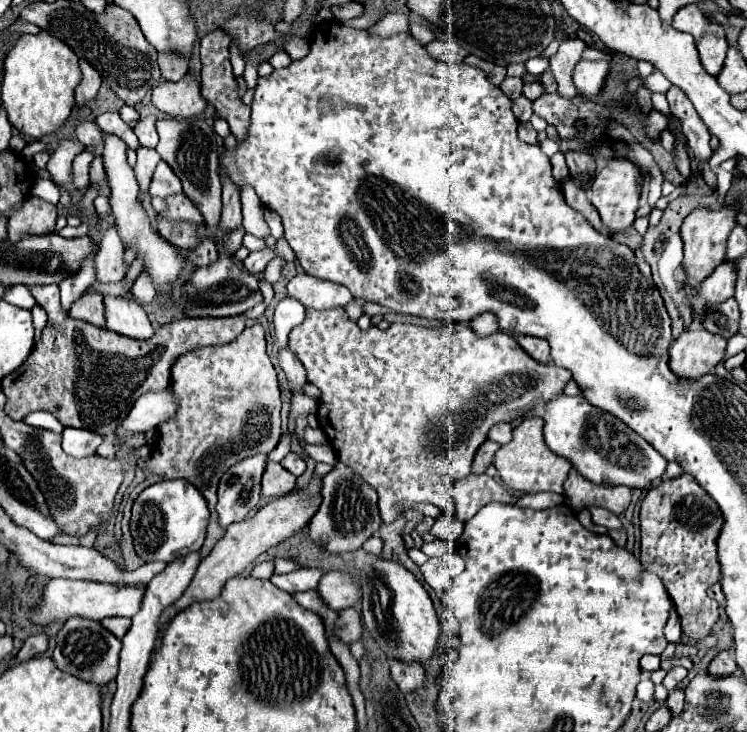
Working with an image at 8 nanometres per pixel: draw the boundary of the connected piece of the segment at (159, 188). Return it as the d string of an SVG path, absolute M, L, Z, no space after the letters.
M160 161L160 165L156 167L156 171L152 175L152 181L150 181L150 187L148 187L148 195L166 199L166 197L176 195L176 193L182 193L182 183L174 175L174 171L168 169L168 165L164 165L164 161Z

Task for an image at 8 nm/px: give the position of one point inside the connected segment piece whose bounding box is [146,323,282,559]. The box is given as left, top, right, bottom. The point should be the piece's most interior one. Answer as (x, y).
(217, 423)

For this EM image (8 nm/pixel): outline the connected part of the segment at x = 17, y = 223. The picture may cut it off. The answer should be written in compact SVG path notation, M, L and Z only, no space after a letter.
M26 197L8 219L8 237L12 243L24 235L56 233L56 207L38 197Z

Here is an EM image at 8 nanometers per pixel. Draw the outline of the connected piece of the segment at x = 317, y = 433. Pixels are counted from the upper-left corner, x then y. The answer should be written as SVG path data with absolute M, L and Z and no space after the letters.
M312 427L304 429L304 439L306 439L306 443L314 443L314 445L326 443L326 435L322 433L322 429L312 429Z

